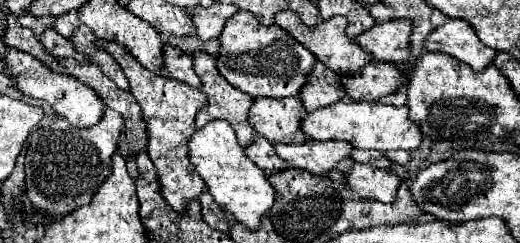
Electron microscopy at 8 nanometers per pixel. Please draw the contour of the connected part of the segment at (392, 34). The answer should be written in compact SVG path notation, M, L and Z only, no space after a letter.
M391 19L373 25L369 31L355 37L359 47L363 47L375 61L405 63L411 55L409 35L413 25L407 19Z

